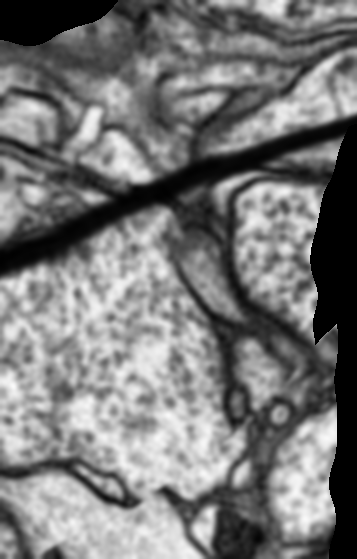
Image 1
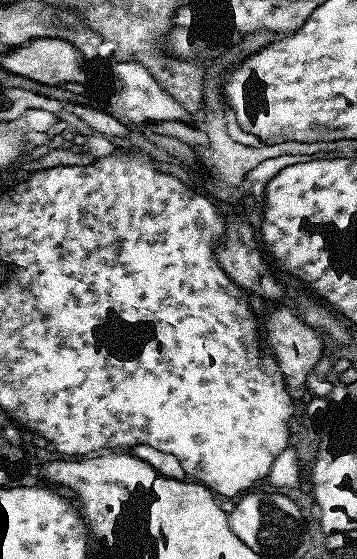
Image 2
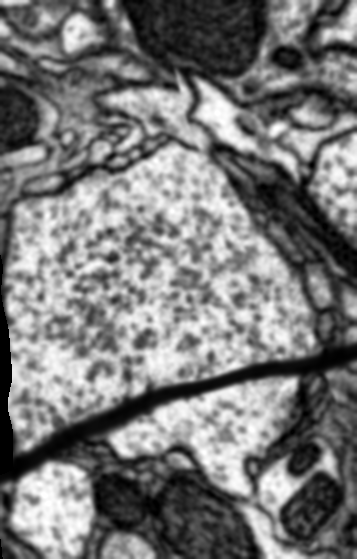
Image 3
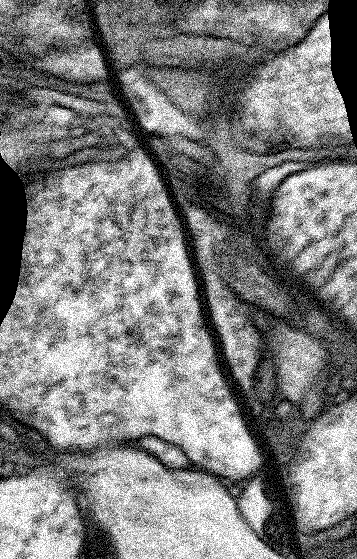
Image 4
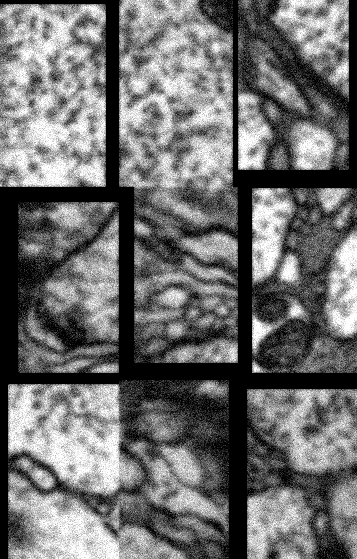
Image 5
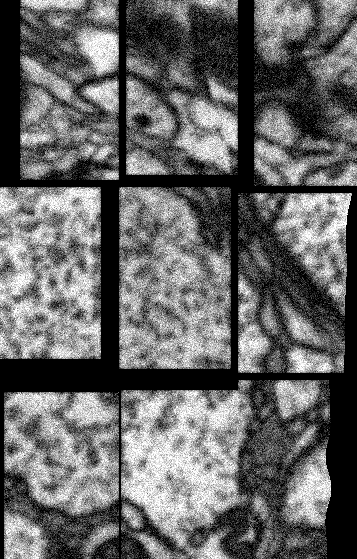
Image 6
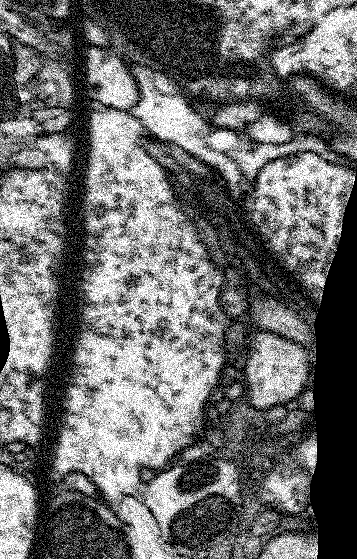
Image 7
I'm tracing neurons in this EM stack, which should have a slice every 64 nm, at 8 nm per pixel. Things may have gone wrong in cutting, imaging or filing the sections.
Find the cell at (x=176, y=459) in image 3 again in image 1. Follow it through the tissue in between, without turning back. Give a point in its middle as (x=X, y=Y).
(x=110, y=487)

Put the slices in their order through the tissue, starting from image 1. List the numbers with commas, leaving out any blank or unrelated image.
1, 2, 4, 5, 6, 7, 3

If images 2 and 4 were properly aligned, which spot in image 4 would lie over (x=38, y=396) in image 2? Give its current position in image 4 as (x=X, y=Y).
(x=30, y=390)

